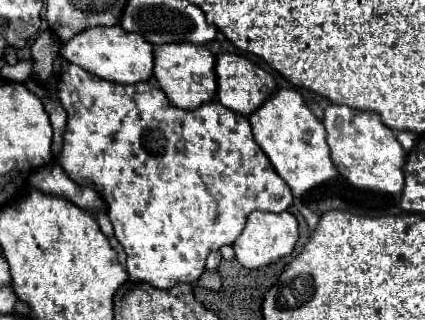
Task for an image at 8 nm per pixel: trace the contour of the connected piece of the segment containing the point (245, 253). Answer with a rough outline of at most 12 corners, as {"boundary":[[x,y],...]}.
{"boundary":[[252,212],[232,248],[244,268],[294,250],[290,212]]}

